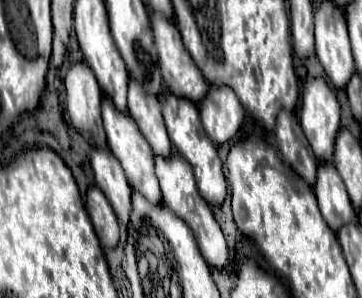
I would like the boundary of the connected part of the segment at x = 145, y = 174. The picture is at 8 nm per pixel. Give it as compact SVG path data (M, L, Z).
M104 97L104 101L102 101L102 119L104 119L104 129L106 129L110 151L116 155L116 159L124 167L132 189L140 191L150 203L160 205L162 195L160 195L158 177L154 173L154 153L152 153L152 147L148 145L148 141L144 141L144 135L140 133L140 129L136 129L136 121L132 121L132 117L128 117L128 113L118 111L112 105L112 101L108 101L108 97Z

